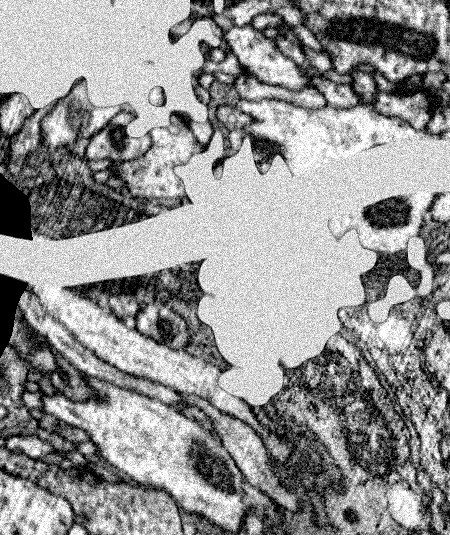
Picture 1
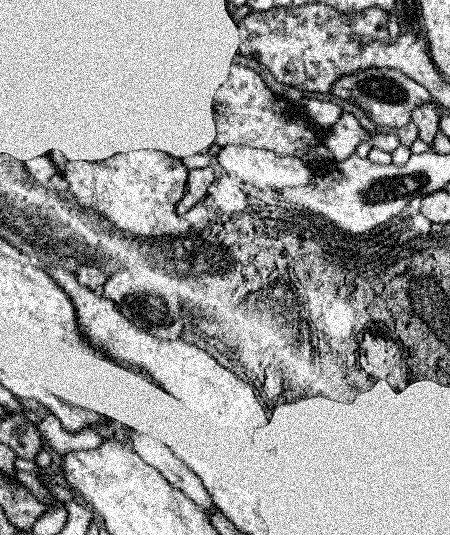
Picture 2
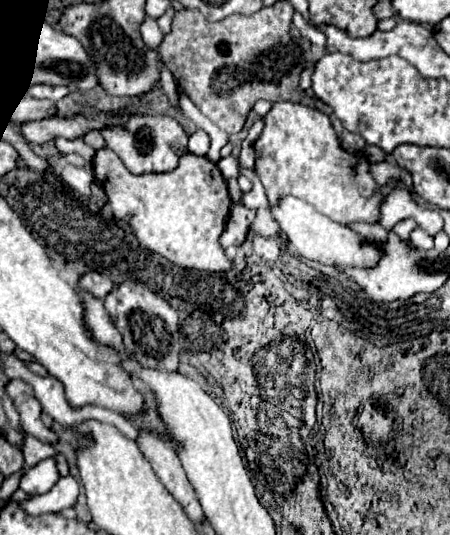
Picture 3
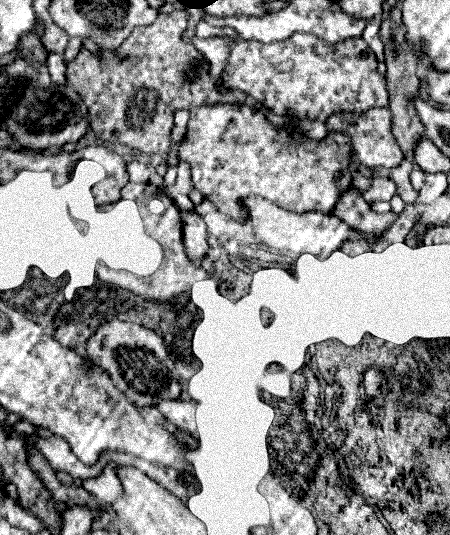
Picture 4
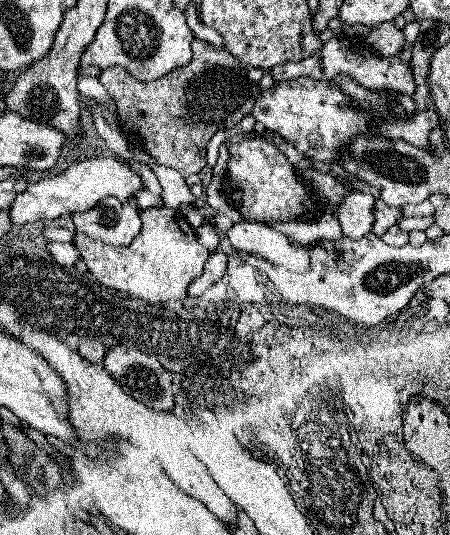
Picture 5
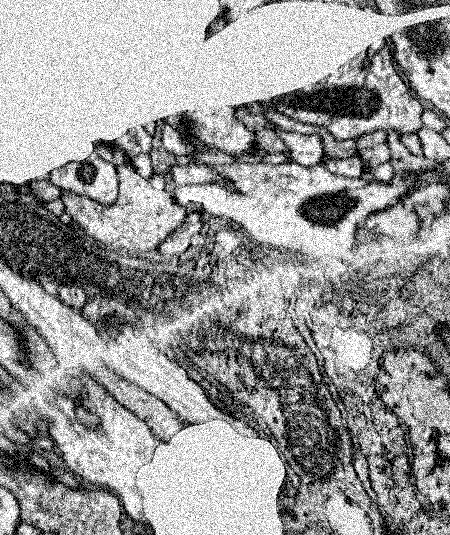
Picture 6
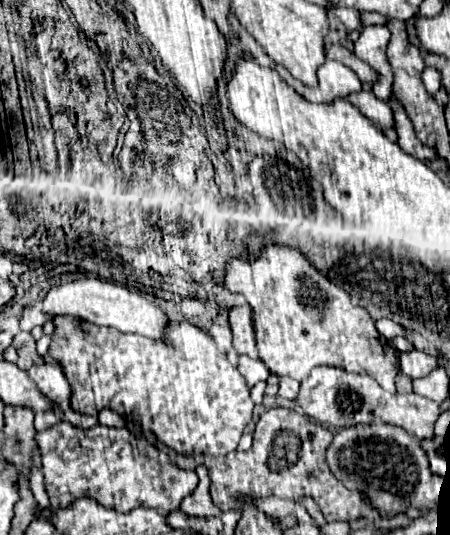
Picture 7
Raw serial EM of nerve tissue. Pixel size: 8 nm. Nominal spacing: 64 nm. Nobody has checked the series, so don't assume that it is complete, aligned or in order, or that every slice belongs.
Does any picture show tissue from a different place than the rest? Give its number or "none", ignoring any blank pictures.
none

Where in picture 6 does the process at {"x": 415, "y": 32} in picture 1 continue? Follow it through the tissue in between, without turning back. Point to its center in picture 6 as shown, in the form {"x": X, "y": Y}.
{"x": 331, "y": 90}

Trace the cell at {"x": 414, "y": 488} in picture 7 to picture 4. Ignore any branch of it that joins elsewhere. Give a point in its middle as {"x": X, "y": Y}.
{"x": 41, "y": 116}

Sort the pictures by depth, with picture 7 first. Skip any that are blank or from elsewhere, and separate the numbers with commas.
7, 4, 3, 2, 5, 6, 1

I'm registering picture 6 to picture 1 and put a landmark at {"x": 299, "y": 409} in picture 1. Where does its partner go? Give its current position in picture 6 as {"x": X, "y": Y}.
{"x": 248, "y": 404}

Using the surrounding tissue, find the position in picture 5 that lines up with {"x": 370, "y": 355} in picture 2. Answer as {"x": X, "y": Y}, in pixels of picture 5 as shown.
{"x": 410, "y": 429}

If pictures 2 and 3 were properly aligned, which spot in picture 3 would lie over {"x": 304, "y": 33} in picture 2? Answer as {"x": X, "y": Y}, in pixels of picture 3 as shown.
{"x": 379, "y": 87}

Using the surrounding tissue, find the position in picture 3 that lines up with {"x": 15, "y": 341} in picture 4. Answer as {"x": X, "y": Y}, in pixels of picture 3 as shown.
{"x": 37, "y": 277}

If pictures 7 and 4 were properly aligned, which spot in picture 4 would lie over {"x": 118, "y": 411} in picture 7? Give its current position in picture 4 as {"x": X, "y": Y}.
{"x": 308, "y": 134}

